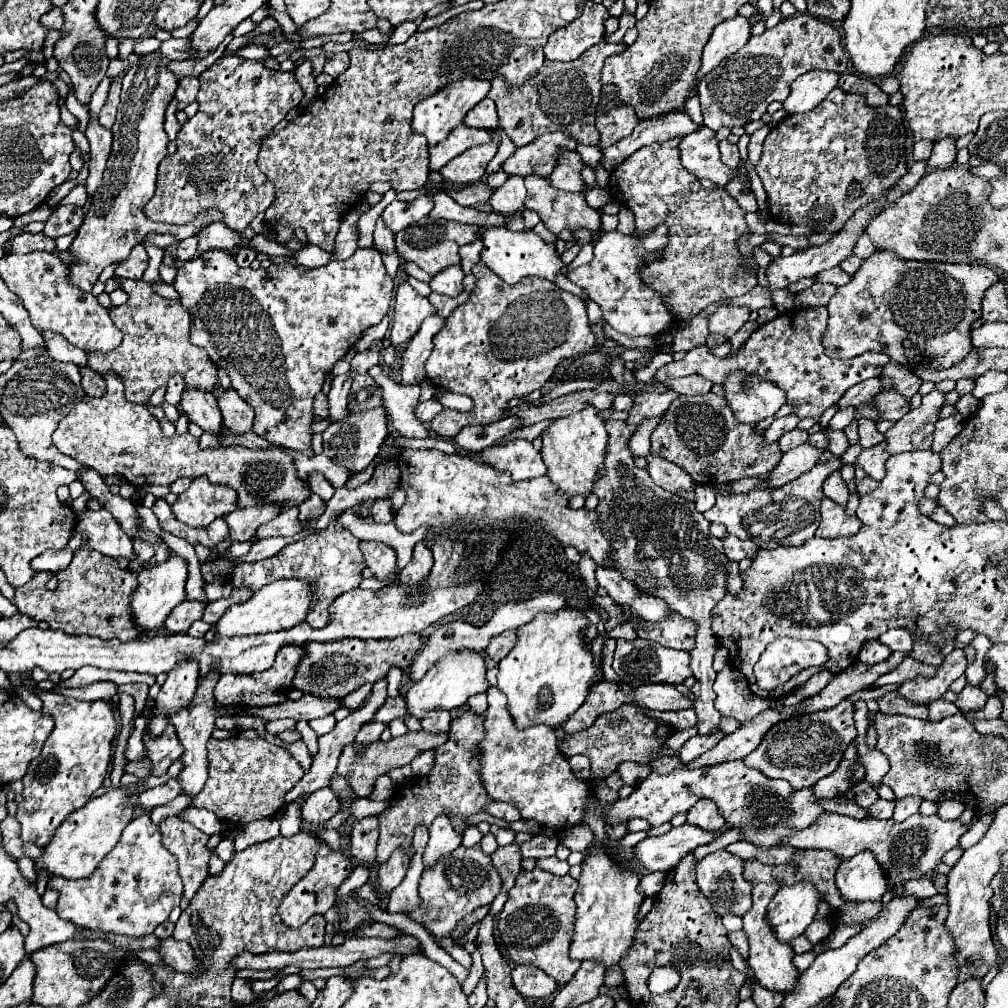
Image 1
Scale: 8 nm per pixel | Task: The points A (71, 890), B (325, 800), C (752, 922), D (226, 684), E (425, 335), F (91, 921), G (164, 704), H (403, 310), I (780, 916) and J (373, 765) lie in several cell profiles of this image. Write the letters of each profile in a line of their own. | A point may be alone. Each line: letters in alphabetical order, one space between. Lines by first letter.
A F
B
C
D
E
G
H
I
J

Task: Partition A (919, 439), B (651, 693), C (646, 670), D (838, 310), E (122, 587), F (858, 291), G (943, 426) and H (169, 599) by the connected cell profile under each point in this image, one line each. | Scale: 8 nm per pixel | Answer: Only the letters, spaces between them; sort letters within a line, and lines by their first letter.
A
B
C
D F
E
G
H

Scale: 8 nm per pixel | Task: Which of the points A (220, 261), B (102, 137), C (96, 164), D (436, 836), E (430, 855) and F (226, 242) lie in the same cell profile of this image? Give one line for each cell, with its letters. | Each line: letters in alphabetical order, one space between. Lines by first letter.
A
B C
D E
F

